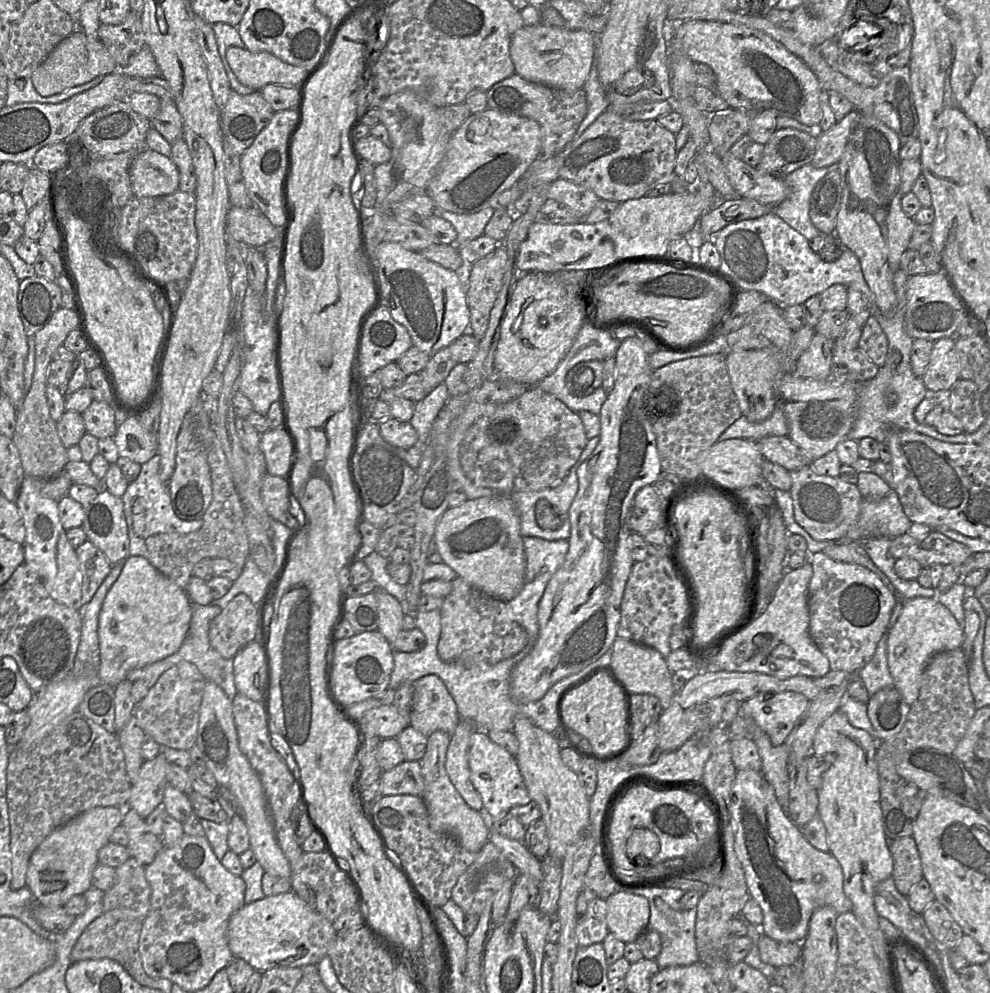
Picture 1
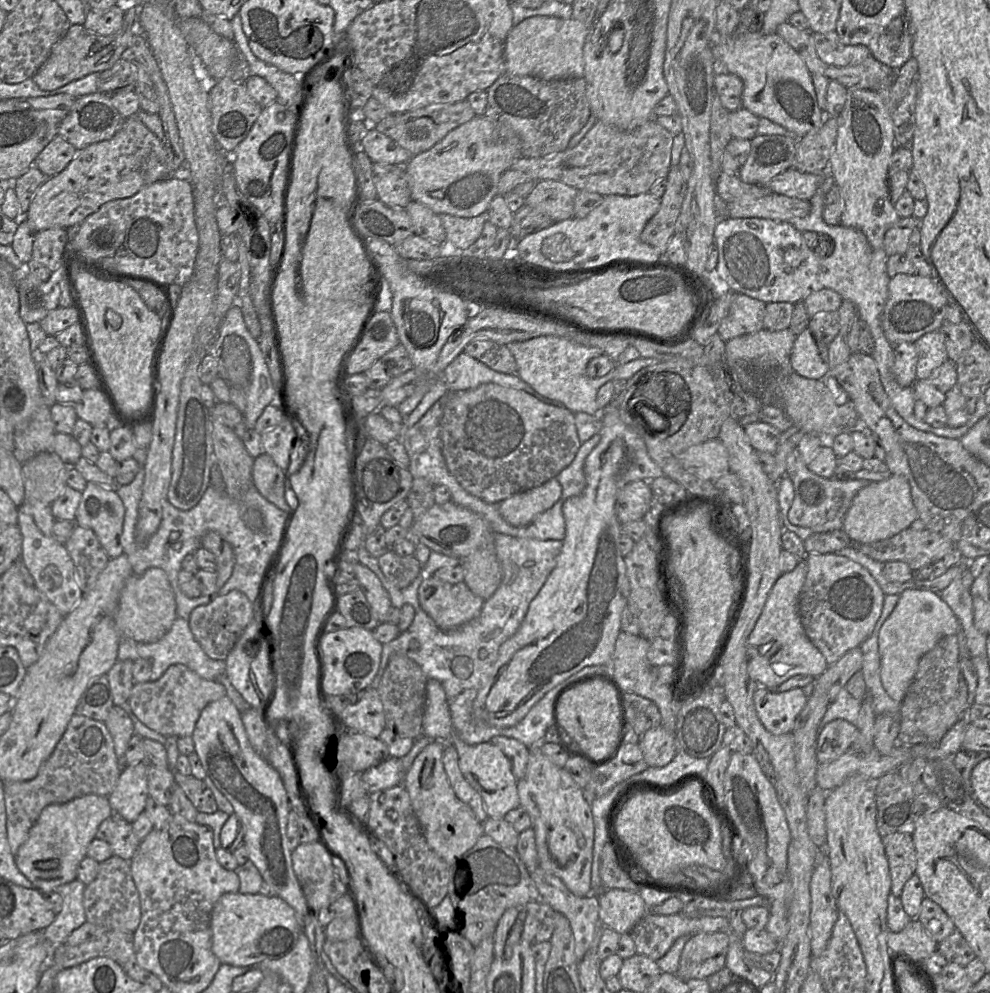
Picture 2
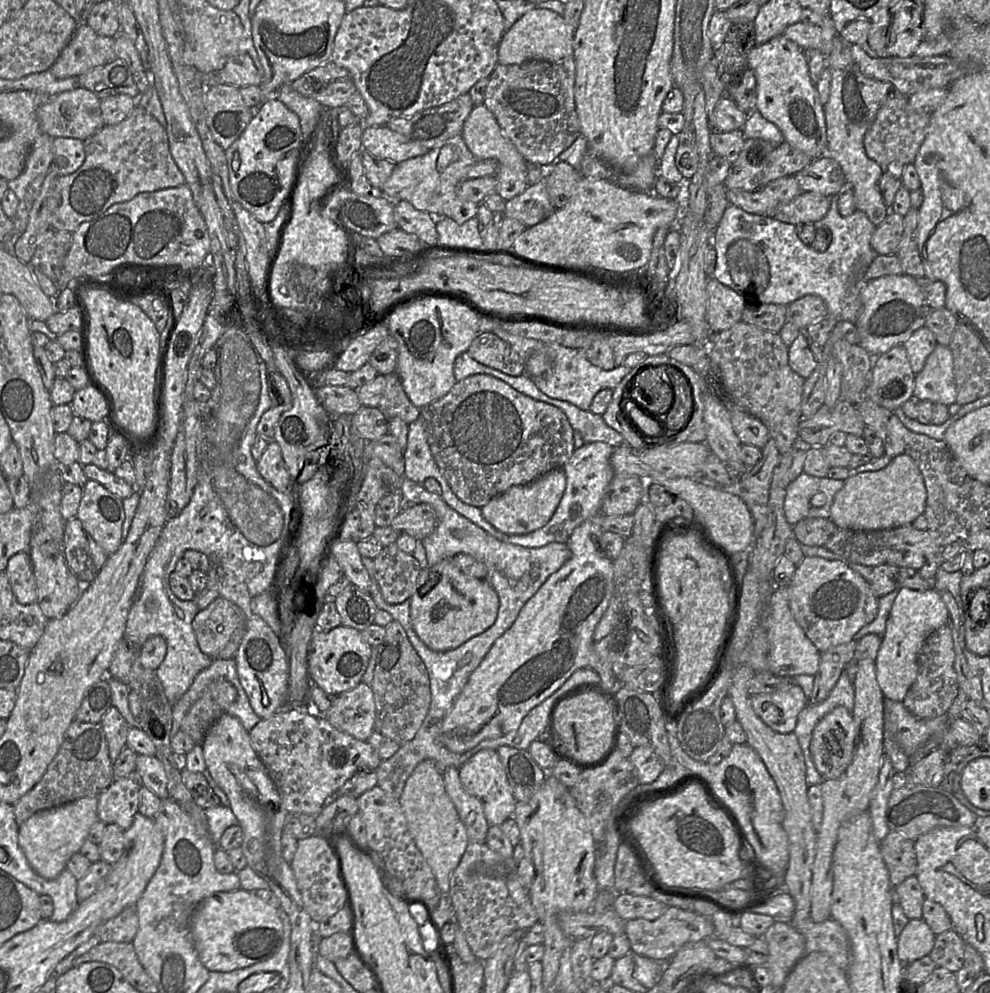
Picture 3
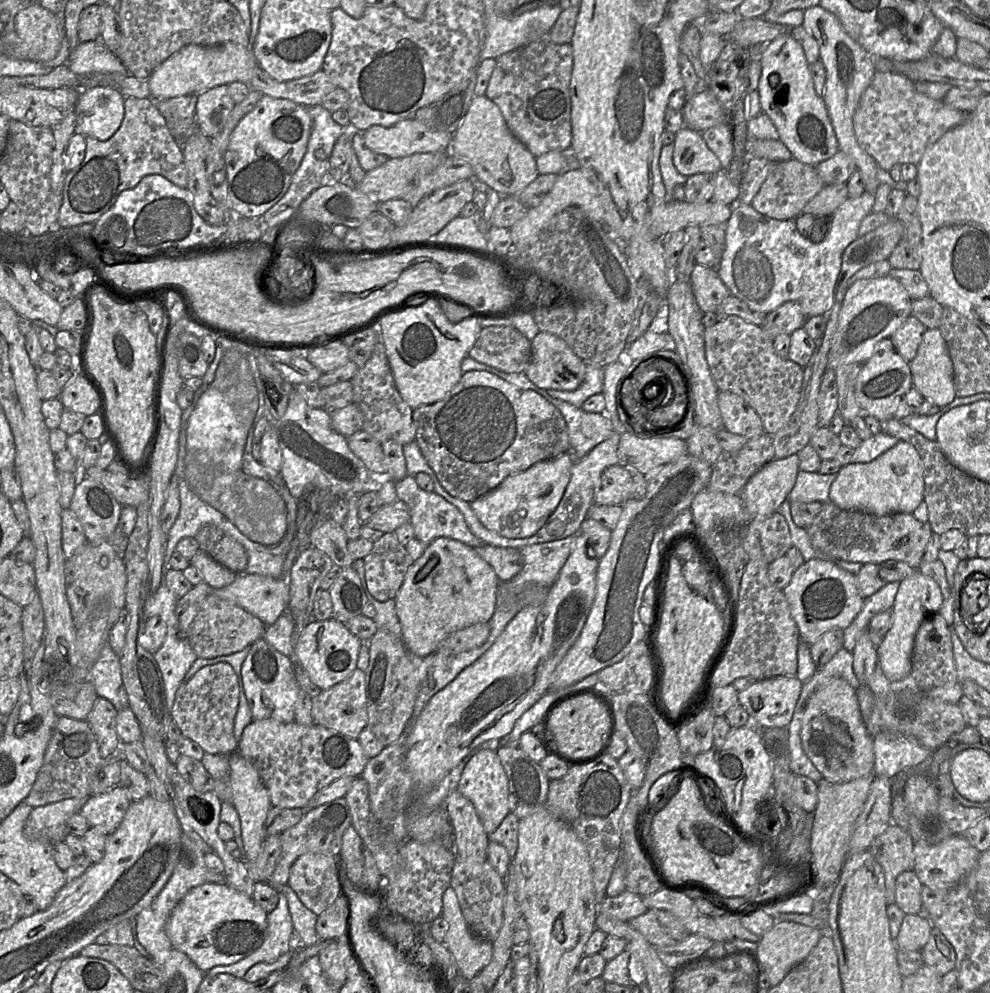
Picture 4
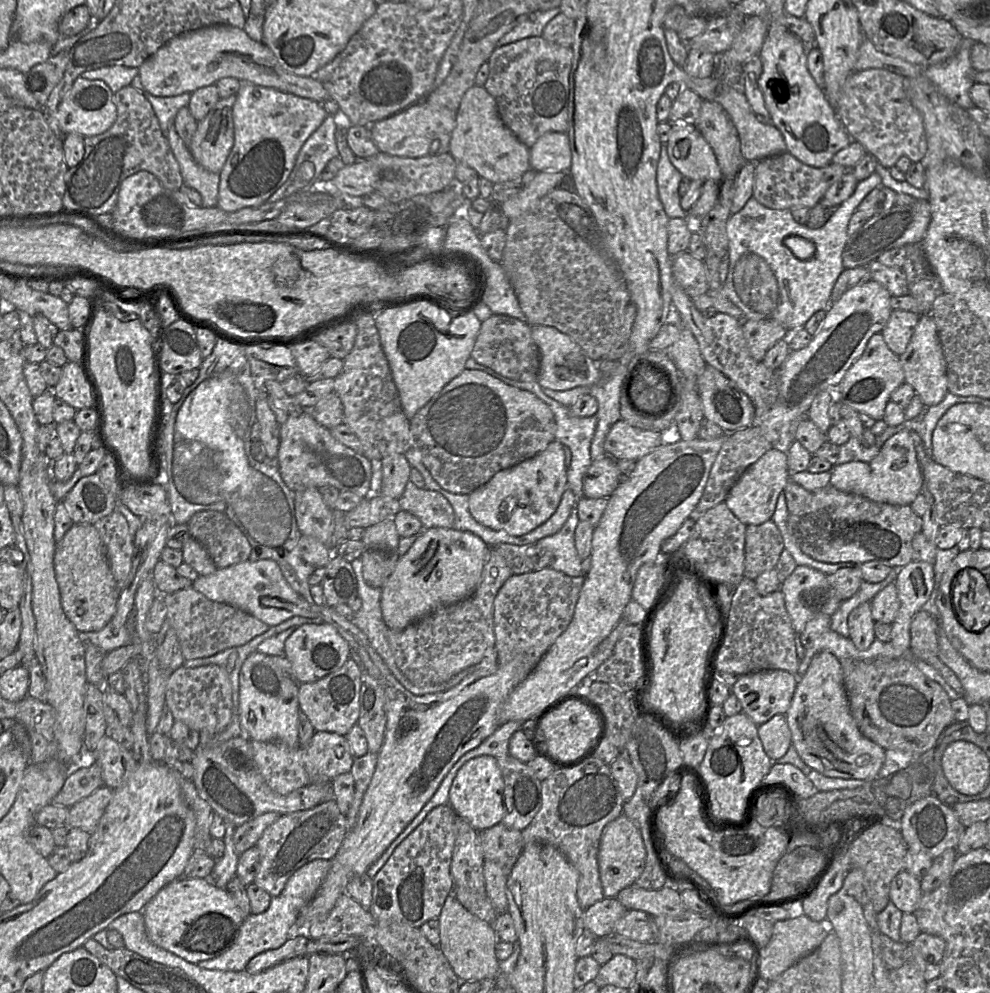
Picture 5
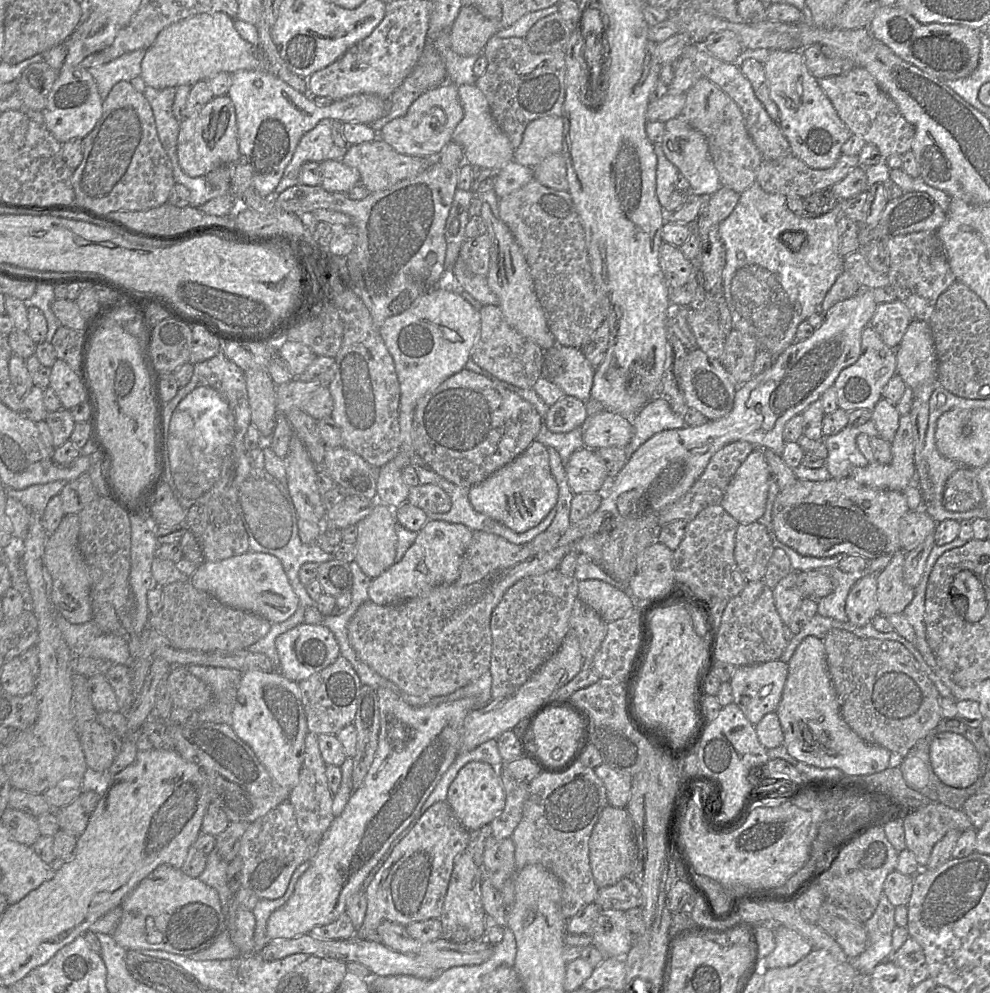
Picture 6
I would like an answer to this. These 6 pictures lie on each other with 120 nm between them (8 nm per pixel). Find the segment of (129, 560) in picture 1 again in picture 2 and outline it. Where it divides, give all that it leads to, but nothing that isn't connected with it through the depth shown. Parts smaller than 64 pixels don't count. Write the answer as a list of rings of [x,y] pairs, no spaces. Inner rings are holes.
[[[149,568],[141,575],[132,574],[121,590],[115,612],[115,623],[121,636],[137,642],[152,643],[163,637],[176,619],[175,594],[166,573]]]

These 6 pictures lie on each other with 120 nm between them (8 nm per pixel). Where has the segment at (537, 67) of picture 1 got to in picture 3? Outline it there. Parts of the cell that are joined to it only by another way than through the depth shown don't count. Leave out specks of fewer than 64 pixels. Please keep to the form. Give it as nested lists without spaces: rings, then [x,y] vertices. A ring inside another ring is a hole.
[[[548,9],[530,10],[504,33],[498,49],[498,63],[511,65],[529,60],[556,62],[573,55],[574,33],[575,28],[562,15]]]

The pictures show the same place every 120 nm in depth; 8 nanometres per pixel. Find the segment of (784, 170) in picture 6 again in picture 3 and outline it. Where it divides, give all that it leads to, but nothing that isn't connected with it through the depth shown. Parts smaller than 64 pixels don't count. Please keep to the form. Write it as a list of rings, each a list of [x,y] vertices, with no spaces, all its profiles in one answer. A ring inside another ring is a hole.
[[[794,176],[781,177],[753,192],[727,190],[729,204],[745,212],[773,217],[776,209],[803,193]]]

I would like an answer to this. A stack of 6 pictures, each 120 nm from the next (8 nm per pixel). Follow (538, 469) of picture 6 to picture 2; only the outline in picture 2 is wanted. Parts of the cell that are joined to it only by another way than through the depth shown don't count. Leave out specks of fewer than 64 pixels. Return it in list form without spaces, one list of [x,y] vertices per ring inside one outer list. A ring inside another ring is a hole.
[[[557,478],[533,489],[515,494],[498,504],[501,516],[509,524],[521,527],[550,509],[561,497],[562,486]]]

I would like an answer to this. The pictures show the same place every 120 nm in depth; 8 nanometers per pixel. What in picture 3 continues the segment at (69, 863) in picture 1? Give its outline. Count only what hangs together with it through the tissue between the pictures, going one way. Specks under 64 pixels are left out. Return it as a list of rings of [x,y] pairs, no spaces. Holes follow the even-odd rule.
[[[83,797],[36,812],[21,824],[18,843],[35,872],[43,878],[54,879],[66,869],[68,860],[88,839],[92,825],[99,821],[97,806],[97,797]]]

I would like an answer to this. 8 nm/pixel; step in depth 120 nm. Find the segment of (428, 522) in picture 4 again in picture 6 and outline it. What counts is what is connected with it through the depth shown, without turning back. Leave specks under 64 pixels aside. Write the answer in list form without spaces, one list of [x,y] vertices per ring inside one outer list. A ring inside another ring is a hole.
[[[418,484],[410,487],[407,501],[424,510],[426,514],[447,513],[452,507],[450,496],[434,484]]]

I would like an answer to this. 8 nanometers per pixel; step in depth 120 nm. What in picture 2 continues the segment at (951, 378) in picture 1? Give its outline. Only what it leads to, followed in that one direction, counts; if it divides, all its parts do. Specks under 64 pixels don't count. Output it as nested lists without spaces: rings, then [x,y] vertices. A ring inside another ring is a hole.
[[[938,330],[924,334],[914,342],[914,346],[918,354],[916,379],[930,377],[949,359],[944,335]]]

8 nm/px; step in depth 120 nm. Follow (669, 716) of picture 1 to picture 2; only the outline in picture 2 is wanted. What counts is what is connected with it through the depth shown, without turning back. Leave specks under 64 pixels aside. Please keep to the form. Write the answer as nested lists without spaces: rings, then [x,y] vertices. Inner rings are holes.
[[[659,725],[639,736],[638,745],[648,767],[664,767],[677,753],[676,728],[673,733]]]

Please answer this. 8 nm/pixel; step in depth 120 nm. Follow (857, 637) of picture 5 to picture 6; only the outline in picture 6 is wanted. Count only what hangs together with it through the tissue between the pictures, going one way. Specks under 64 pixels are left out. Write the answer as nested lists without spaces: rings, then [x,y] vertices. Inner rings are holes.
[[[866,573],[852,586],[845,609],[848,620],[855,626],[872,623],[878,614],[877,575]]]

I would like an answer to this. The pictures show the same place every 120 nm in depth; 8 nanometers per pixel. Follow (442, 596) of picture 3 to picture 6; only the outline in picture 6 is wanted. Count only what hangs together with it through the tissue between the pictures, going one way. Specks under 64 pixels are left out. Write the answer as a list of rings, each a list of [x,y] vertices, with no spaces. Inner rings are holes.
[[[429,519],[402,559],[371,580],[369,600],[378,605],[400,604],[420,597],[439,585],[453,583],[459,577],[462,558],[472,535],[473,531],[463,524]]]

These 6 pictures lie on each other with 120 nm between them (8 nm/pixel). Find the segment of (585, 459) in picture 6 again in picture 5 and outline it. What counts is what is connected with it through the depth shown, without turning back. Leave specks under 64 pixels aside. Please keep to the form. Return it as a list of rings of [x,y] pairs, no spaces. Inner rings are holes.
[[[606,455],[591,462],[584,479],[583,494],[587,498],[608,498],[621,481],[617,460]]]

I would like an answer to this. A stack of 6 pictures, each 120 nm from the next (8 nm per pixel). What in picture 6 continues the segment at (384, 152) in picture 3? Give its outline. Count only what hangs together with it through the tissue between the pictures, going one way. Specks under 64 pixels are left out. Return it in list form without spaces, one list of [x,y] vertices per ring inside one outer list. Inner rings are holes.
[[[446,81],[421,94],[410,105],[404,116],[397,117],[385,124],[378,136],[400,154],[413,157],[437,157],[452,140],[452,134],[463,115],[458,86]]]

